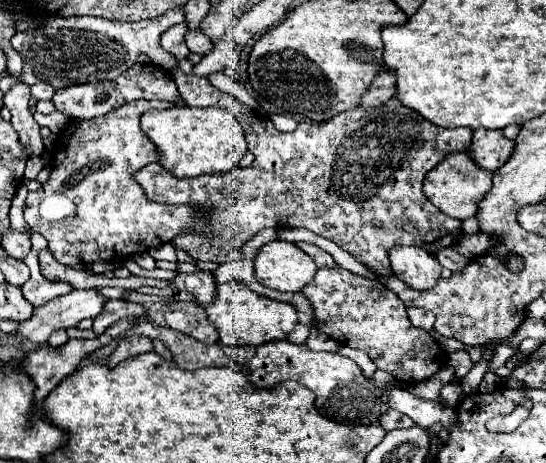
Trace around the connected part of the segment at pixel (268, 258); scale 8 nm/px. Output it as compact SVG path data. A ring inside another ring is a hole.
M275 239L255 257L255 277L277 291L301 291L317 273L315 261L295 243Z

